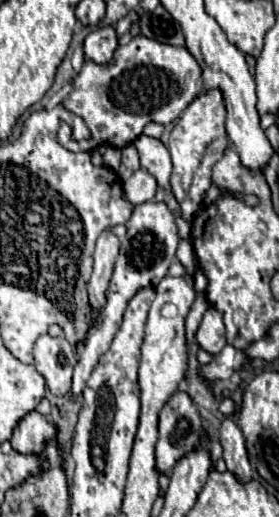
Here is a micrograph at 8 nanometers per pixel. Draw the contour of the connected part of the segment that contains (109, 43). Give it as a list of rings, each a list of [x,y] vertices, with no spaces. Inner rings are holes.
[[[111,25],[93,29],[85,37],[85,57],[87,59],[105,63],[109,61],[109,57],[113,57],[115,49],[117,49],[117,33],[115,33],[115,27]]]

